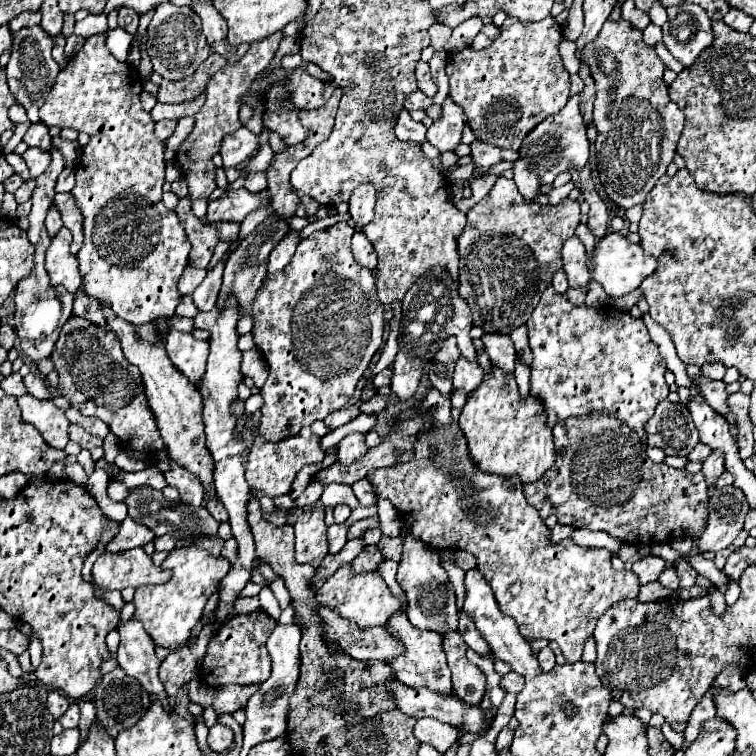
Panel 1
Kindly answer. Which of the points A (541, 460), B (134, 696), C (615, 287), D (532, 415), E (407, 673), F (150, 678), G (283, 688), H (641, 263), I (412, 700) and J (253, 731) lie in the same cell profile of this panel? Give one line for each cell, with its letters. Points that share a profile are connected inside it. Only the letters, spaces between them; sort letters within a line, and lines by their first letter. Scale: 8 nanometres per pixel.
A D
B
C H
E
F
G J
I

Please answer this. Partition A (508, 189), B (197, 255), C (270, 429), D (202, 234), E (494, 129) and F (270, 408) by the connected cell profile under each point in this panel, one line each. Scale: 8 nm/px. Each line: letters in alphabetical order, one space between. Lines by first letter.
A
B D
C F
E

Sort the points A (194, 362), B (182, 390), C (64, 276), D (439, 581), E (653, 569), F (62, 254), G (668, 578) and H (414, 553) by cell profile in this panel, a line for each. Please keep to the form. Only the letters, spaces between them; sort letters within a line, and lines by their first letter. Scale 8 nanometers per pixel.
A
B
C F
D H
E
G

